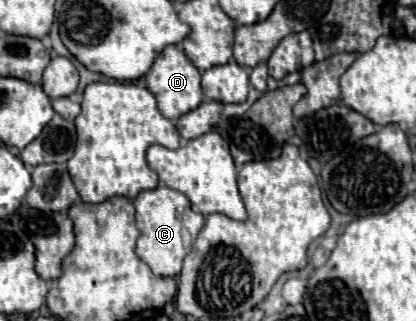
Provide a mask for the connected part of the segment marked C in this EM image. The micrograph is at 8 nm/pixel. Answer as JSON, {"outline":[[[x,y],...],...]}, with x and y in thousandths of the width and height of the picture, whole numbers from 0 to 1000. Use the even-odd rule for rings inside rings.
{"outline":[[[377,579],[373,592],[339,598],[325,617],[325,654],[325,698],[339,723],[329,748],[329,798],[349,822],[358,822],[368,854],[425,866],[435,847],[440,804],[459,785],[469,741],[493,698],[493,679],[459,654],[450,611],[435,611],[435,598],[421,598],[401,579]]]}

